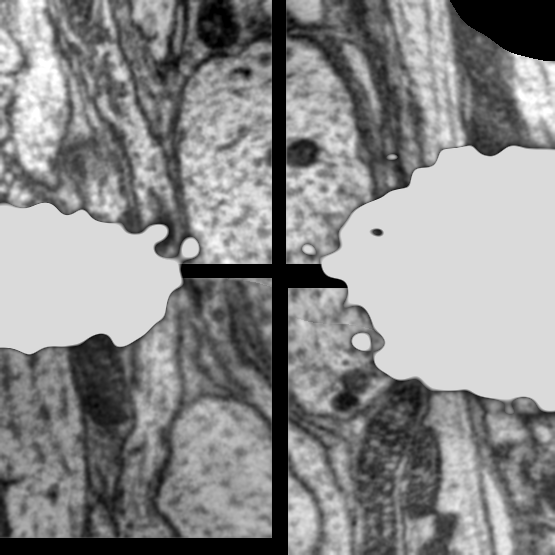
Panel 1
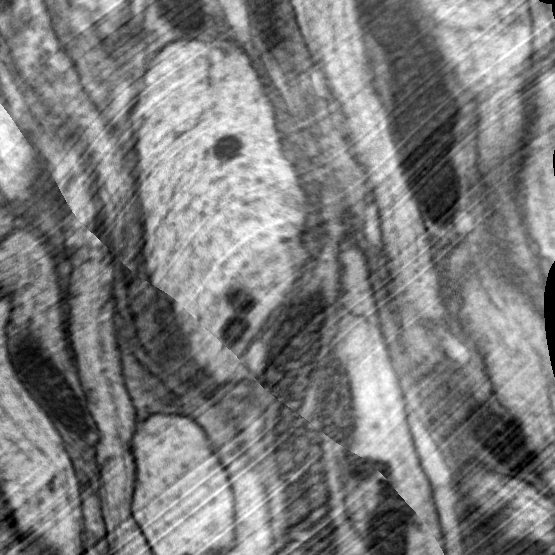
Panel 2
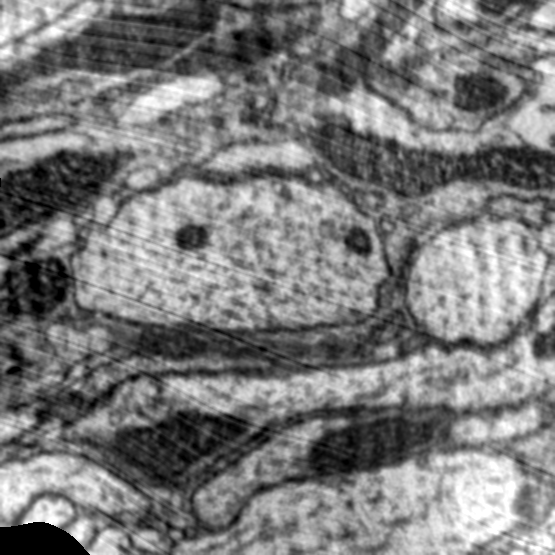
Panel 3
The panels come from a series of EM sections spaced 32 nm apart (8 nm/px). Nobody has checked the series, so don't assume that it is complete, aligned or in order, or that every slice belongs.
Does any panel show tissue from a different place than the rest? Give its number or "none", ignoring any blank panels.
none

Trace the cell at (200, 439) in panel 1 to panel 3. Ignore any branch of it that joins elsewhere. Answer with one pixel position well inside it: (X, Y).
(480, 280)

